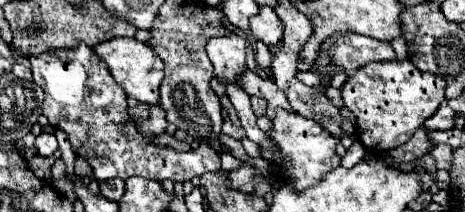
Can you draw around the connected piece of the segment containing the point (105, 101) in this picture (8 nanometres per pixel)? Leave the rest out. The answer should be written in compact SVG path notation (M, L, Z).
M84 42L74 48L28 56L28 64L34 74L34 82L42 86L46 94L42 114L48 118L50 126L68 134L74 152L88 160L98 182L108 178L126 180L130 176L142 176L156 182L166 178L186 182L194 176L202 176L204 172L220 170L220 156L208 144L200 144L194 152L174 152L172 148L152 146L150 138L140 136L128 116L124 90L120 90L104 62L100 62L100 58Z

